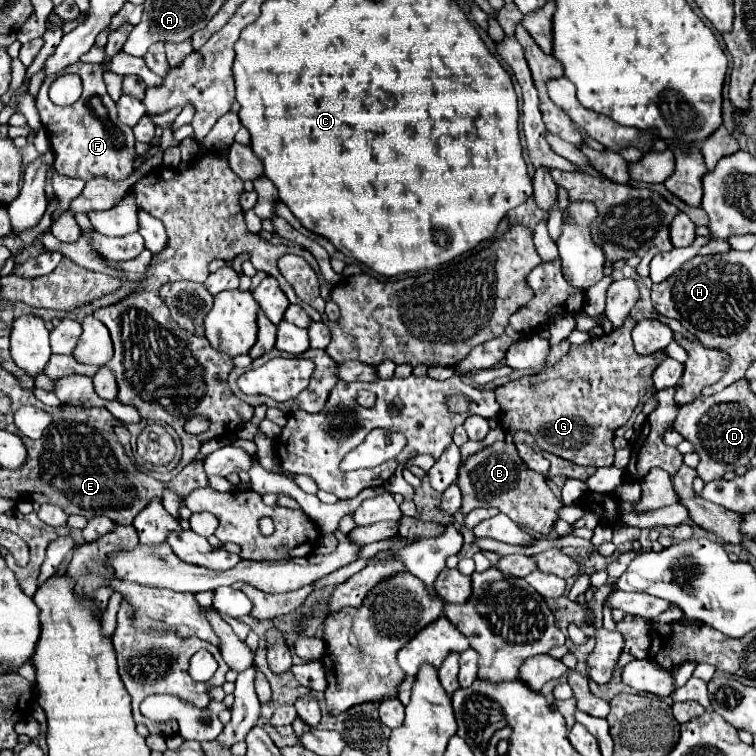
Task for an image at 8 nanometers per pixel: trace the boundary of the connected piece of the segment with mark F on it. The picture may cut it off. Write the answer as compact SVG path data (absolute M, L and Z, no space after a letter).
M81 61L69 65L65 73L77 73L83 79L83 95L69 107L55 105L49 98L49 85L57 79L57 75L47 77L37 95L37 110L41 115L41 123L47 127L51 147L57 155L55 173L79 179L107 177L107 179L125 179L133 173L135 163L135 137L133 129L121 125L117 121L117 105L109 97L103 81L105 65L85 65Z

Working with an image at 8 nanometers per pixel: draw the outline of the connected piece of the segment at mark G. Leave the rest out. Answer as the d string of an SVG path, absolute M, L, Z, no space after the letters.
M627 317L621 329L589 339L583 345L573 345L557 365L539 375L529 375L499 387L501 429L507 433L515 429L531 431L539 449L573 461L575 465L611 467L615 459L615 431L629 421L641 397L653 389L651 375L665 359L663 353L643 357L633 349L633 325L635 321Z

